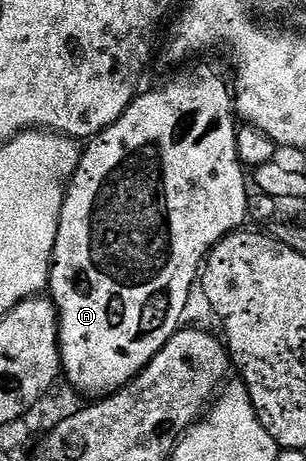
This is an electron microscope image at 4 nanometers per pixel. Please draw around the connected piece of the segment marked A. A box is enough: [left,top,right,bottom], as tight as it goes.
[49,62,249,400]

